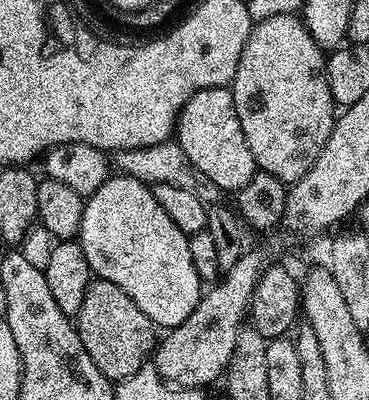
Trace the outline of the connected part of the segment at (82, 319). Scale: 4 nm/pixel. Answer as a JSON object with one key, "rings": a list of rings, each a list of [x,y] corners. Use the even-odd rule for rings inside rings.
{"rings":[[[98,277],[92,278],[89,289],[85,289],[85,301],[81,301],[77,326],[85,353],[93,357],[93,365],[97,365],[97,369],[112,381],[133,377],[137,369],[148,366],[157,346],[155,322],[137,309],[137,301],[133,301],[125,289],[117,289],[113,281]]]}

